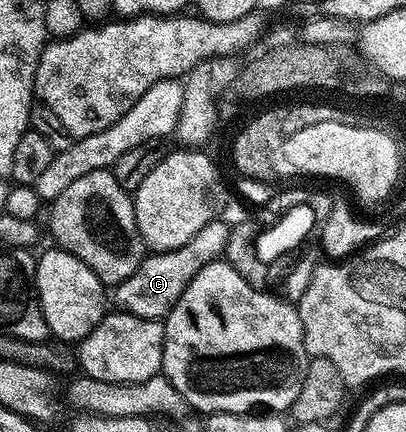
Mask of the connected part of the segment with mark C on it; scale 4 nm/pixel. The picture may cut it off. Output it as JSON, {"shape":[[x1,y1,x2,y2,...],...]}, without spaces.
{"shape":[[217,219,206,223,206,227,202,227,202,231,198,231,198,235,190,239,190,243,182,243,182,247,161,253,149,252,138,271,134,271,130,279,115,286,119,312,138,315,151,321,167,318,174,303,182,299,182,291,190,287,190,279,194,279,194,275,198,275,198,271,202,271,202,267,206,267,211,261,221,260,225,256,229,228,229,222]]}

